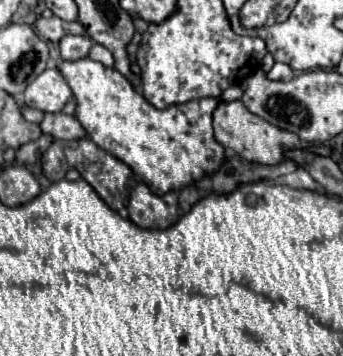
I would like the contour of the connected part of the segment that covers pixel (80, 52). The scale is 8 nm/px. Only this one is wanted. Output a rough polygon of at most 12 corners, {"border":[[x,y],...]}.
{"border":[[64,36],[60,40],[62,60],[88,56],[88,36]]}

